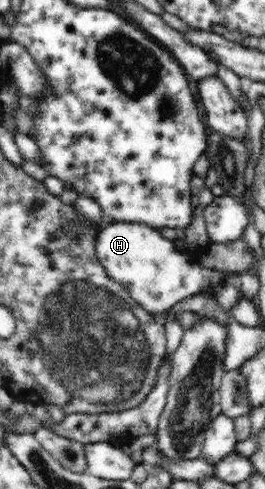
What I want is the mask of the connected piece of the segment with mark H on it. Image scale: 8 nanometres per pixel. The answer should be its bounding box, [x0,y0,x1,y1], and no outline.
[95,221,230,314]

